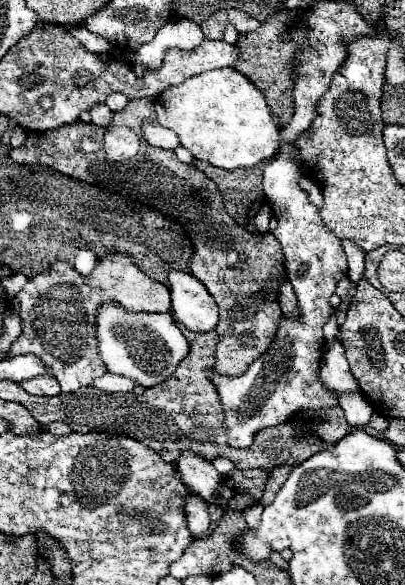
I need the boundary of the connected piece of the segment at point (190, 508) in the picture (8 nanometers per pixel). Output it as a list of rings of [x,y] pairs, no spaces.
[[[187,494],[185,496],[185,516],[187,516],[187,526],[189,532],[199,538],[209,530],[209,504],[197,496],[197,494]]]

